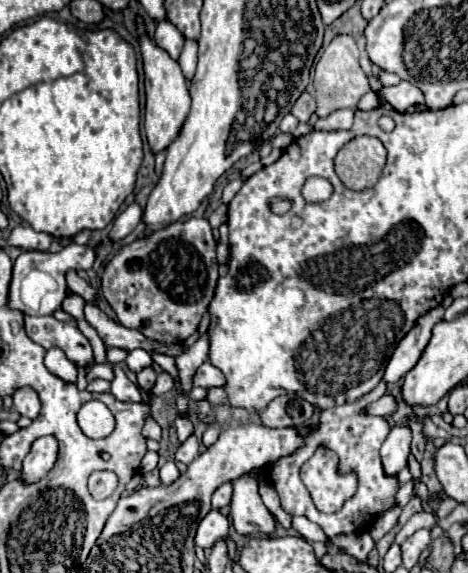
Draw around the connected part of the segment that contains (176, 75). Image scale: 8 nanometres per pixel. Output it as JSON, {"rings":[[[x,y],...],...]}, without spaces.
{"rings":[[[138,18],[138,32],[140,32],[140,46],[142,46],[142,60],[144,60],[144,74],[146,74],[146,112],[144,112],[144,132],[154,154],[166,150],[180,134],[182,124],[190,112],[190,94],[186,86],[186,78],[176,60],[170,60],[162,48],[148,38],[142,20]]]}

